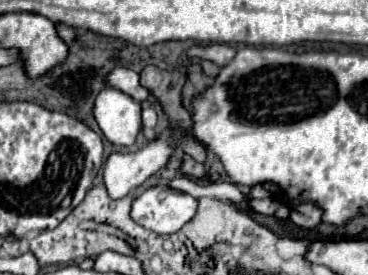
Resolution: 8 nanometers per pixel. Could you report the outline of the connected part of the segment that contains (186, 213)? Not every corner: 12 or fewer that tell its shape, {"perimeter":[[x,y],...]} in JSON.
{"perimeter":[[170,187],[134,199],[130,217],[160,235],[180,231],[198,199]]}

